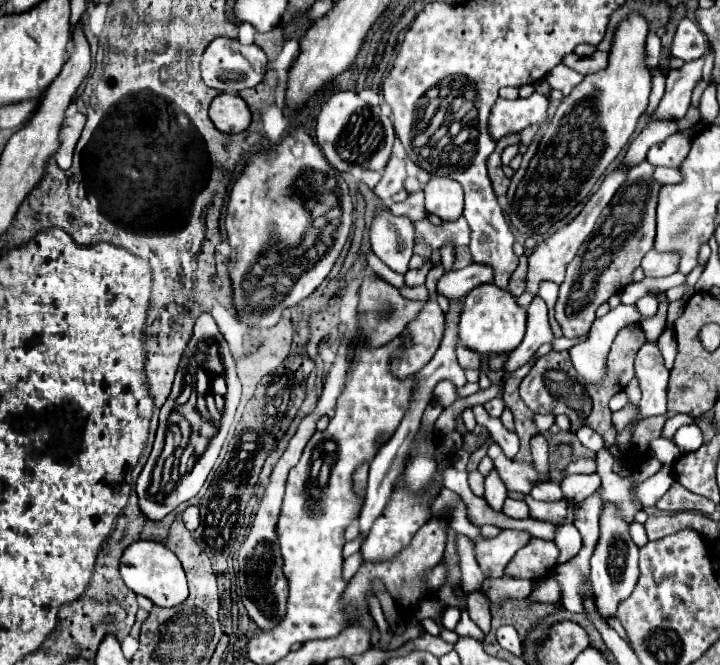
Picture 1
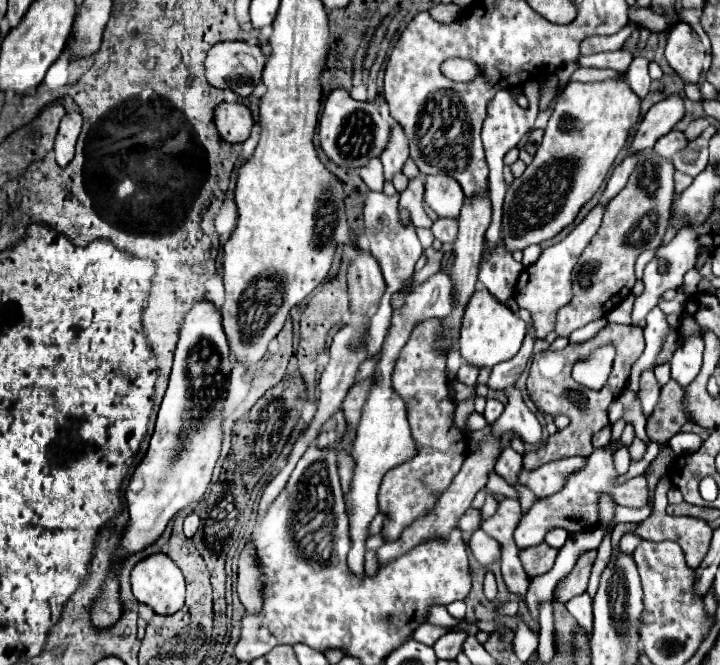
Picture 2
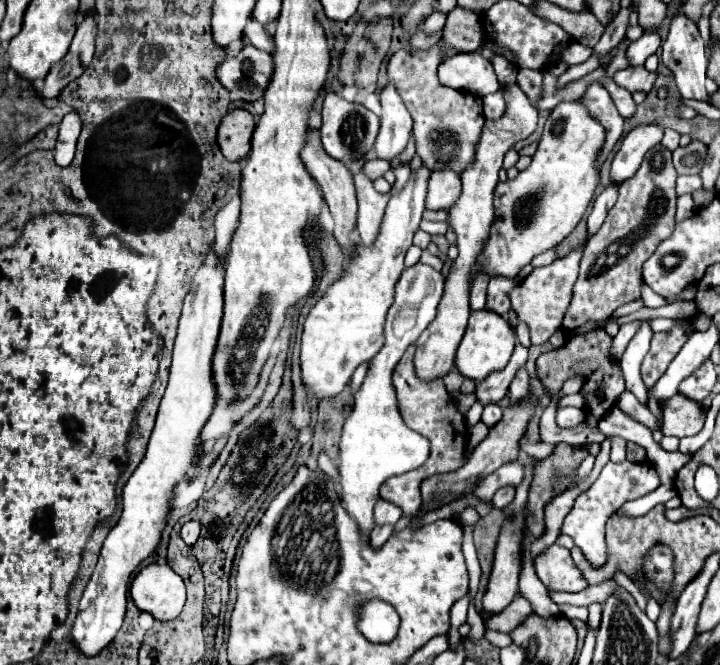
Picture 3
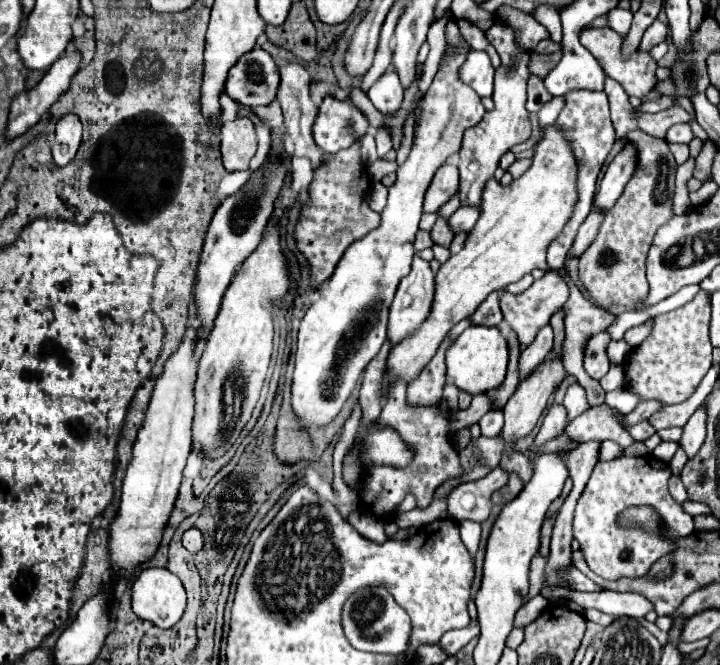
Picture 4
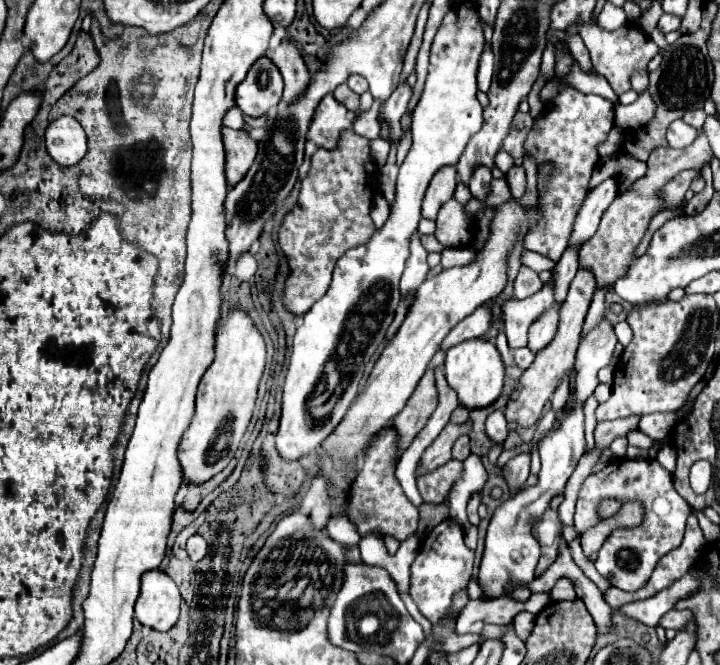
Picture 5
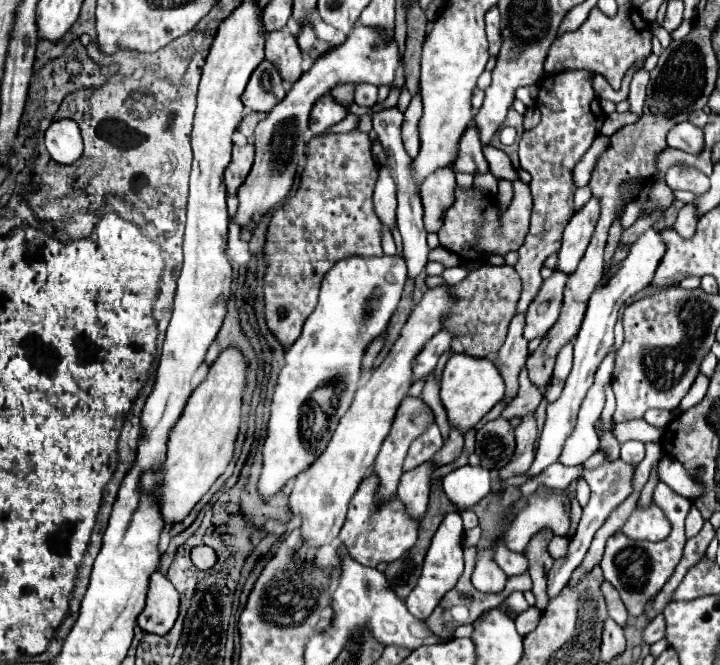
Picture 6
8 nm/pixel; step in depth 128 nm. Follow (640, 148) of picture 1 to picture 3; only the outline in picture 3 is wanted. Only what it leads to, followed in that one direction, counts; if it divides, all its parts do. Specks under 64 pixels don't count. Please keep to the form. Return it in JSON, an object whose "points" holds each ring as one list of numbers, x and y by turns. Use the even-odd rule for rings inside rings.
{"points":[[610,186,596,198,596,202,592,206,592,212,590,212,588,220,586,220,586,232,588,232,588,236,594,236,600,230,600,226,604,224,610,208,614,206,616,198,618,198,618,188,610,188]]}

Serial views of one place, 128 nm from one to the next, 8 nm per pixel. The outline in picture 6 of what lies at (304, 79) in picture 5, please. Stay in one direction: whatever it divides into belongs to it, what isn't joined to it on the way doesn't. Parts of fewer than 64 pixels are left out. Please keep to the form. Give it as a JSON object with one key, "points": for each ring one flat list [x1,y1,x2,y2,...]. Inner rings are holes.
{"points":[[274,30,266,38,266,58,276,64,282,78,298,80,300,78,300,64,302,52,296,44,296,36,288,30]]}

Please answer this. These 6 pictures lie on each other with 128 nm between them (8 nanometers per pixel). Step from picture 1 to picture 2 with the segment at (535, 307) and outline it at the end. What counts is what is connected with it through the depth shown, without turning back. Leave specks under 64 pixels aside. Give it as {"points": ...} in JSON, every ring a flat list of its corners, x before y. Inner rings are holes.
{"points":[[530,328,530,332,528,332,526,338,524,338,524,344,522,344,520,352,518,352,512,360,508,360,508,362,498,364,496,368,492,368,486,386,492,388,492,390,506,390,506,388,510,388,510,386,514,386,516,380,520,378,520,374,524,372,524,368,526,368,530,356,532,356,534,340,536,340,536,338,534,338,534,328]]}

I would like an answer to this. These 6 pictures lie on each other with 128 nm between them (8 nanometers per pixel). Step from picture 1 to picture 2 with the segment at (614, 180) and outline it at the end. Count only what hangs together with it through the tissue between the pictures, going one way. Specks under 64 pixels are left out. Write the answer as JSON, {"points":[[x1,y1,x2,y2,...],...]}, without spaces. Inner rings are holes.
{"points":[[600,204,584,218,582,224,578,224,562,242,546,248,540,256,540,260,532,266,526,268,526,284,524,280,518,278,518,284,516,284,516,292,514,292,514,298,518,302,520,308,528,310,532,320,534,320,534,328,536,328,536,338,546,338,552,330,554,330,554,324,556,324,556,312,570,304,572,300,572,270,580,258,580,254,584,252,584,248,588,246,588,242,592,240,592,236,598,232,600,228,600,222,602,222,602,214,604,214,606,208,600,208]]}

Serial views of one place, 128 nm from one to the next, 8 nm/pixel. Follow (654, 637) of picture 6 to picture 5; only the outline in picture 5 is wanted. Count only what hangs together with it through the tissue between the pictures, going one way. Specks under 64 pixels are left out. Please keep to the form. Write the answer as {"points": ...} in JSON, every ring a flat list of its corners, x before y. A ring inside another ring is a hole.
{"points":[[672,610,672,612,666,612,660,618,658,626,664,628,664,630,668,630,668,628,680,630,680,624,684,624,684,620,688,620,688,616,692,616,692,612,688,612,688,610]]}

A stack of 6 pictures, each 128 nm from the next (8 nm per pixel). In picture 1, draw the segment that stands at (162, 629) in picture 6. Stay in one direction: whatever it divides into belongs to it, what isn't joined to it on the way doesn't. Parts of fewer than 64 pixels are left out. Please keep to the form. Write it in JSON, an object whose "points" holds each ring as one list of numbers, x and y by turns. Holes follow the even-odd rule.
{"points":[[142,540,142,542,132,544,132,548,128,548,128,552,124,552,124,556,122,556,120,574,130,590,146,596,160,608,178,606,188,598,188,584,186,584,186,574,182,570,182,564,174,556,174,552,168,550,160,542]]}

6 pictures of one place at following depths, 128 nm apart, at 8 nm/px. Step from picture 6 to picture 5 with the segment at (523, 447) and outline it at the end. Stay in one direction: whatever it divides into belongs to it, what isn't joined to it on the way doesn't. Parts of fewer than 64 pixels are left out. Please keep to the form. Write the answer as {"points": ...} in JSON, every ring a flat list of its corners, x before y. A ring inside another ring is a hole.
{"points":[[524,452,524,454,510,458,506,462,506,466,502,468,502,474,508,482,510,492,518,492,526,484,526,478,530,474,530,452]]}

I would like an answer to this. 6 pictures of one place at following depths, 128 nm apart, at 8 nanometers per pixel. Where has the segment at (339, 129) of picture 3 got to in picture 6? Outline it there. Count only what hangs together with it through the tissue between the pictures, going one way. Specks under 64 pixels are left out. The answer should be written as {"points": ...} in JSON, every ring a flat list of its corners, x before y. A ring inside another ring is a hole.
{"points":[[324,94,316,100,310,112,310,130,314,134,324,134,330,126,338,124,346,114,348,110,342,104,338,104,330,94]]}

